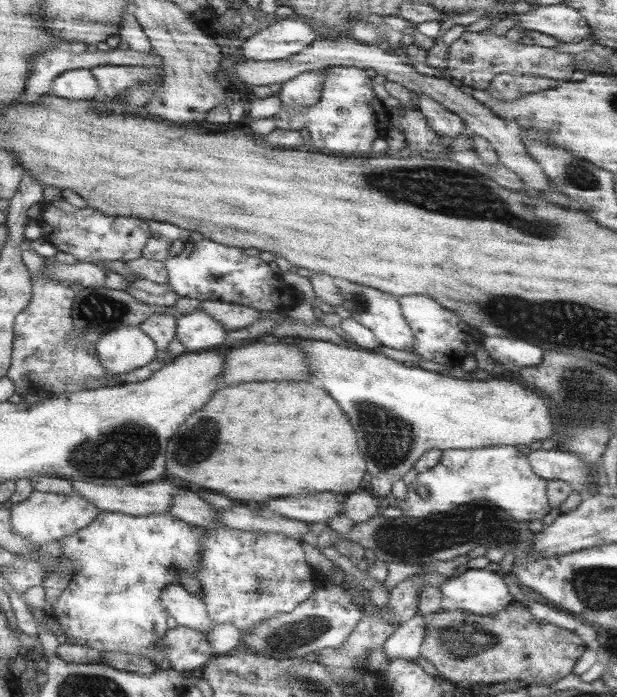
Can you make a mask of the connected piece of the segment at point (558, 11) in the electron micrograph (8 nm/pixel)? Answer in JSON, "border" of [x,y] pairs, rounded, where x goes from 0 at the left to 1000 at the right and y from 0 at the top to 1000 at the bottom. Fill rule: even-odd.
{"border":[[[911,3],[895,7],[867,7],[853,19],[831,23],[849,43],[865,43],[891,52],[909,63],[929,63],[956,52],[950,29]]]}

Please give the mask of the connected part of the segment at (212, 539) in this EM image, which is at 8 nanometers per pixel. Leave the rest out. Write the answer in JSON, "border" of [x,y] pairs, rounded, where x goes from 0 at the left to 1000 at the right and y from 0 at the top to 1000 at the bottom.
{"border":[[[361,753],[334,758],[327,805],[316,829],[324,834],[329,861],[347,894],[371,894],[391,904],[408,904],[429,890],[475,878],[488,865],[504,858],[525,834],[515,818],[498,806],[488,779],[488,773],[468,772],[447,763],[404,763]]]}

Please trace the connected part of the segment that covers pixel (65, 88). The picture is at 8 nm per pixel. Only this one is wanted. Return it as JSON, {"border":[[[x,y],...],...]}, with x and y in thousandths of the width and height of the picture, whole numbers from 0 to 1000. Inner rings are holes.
{"border":[[[146,99],[104,103],[88,118],[88,136],[112,145],[159,143],[164,141],[160,119]]]}

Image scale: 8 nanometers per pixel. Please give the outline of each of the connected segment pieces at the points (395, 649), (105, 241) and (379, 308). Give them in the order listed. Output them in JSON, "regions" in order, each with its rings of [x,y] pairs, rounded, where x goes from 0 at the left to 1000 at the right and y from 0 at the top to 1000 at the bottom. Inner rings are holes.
{"regions":[[[[674,879],[645,900],[619,924],[627,947],[652,944],[669,948],[679,941],[679,931],[689,910],[690,885]]],[[[100,281],[79,290],[60,313],[71,327],[71,341],[96,360],[118,364],[126,376],[162,379],[219,373],[230,367],[235,353],[250,340],[235,314],[207,310],[175,308],[167,303],[118,296]]],[[[556,402],[546,403],[546,419],[553,426],[553,440],[566,448],[571,459],[575,459],[590,472],[600,473],[611,491],[616,491],[616,496],[666,505],[669,479],[652,456],[647,429],[637,423],[624,422],[624,418],[605,416],[605,413],[582,410],[582,407]]]]}

